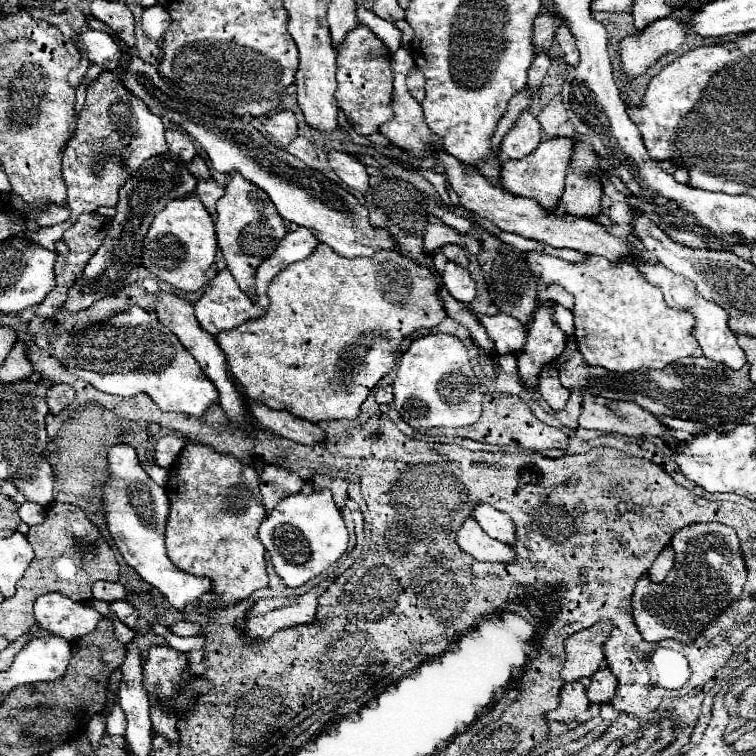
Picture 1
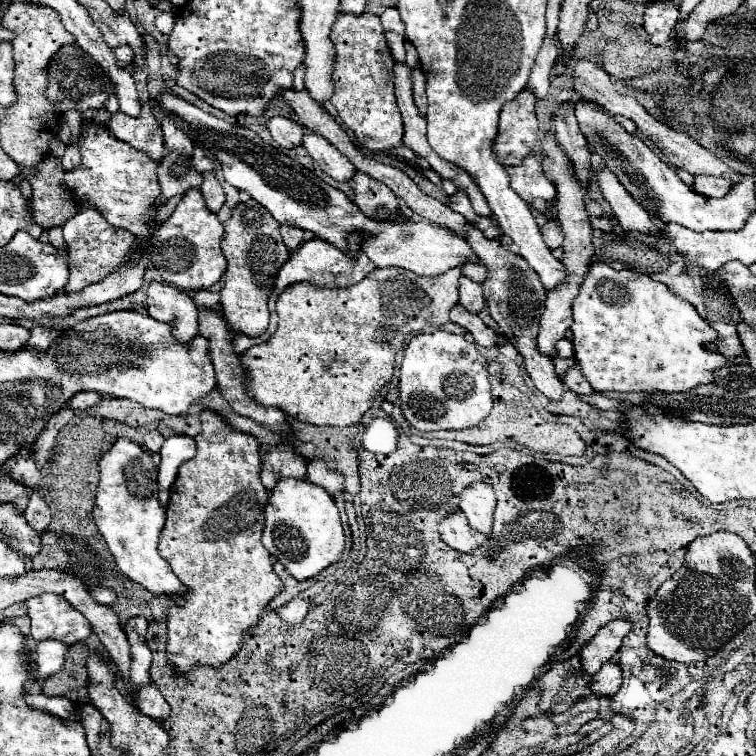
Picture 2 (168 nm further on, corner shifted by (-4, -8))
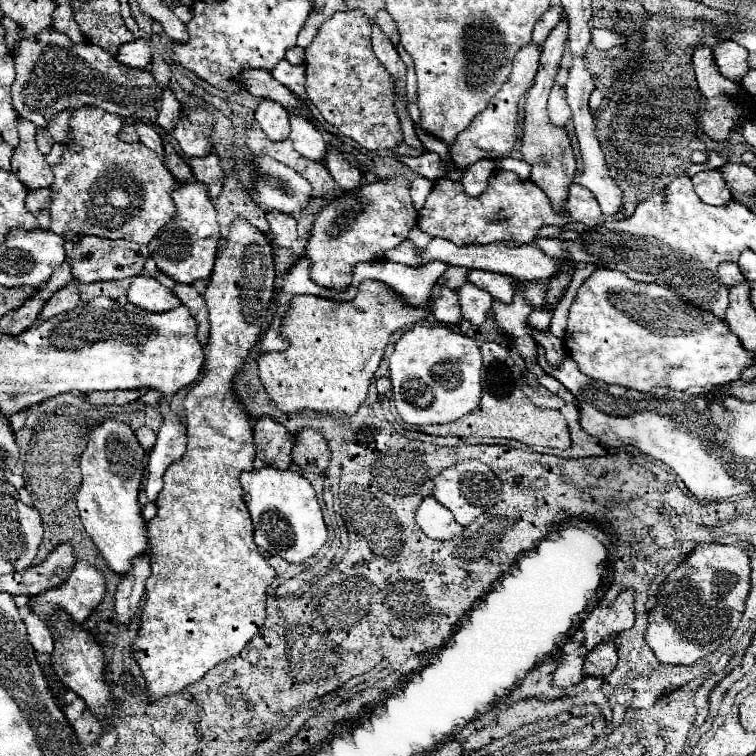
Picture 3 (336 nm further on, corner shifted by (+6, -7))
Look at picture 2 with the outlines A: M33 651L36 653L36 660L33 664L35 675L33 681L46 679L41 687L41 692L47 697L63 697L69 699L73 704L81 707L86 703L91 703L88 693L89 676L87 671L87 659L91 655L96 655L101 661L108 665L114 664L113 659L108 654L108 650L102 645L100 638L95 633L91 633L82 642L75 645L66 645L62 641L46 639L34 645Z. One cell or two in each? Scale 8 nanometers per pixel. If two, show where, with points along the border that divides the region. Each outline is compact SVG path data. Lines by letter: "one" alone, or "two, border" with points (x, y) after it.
A: two, border (69, 646), (61, 670), (46, 679)

